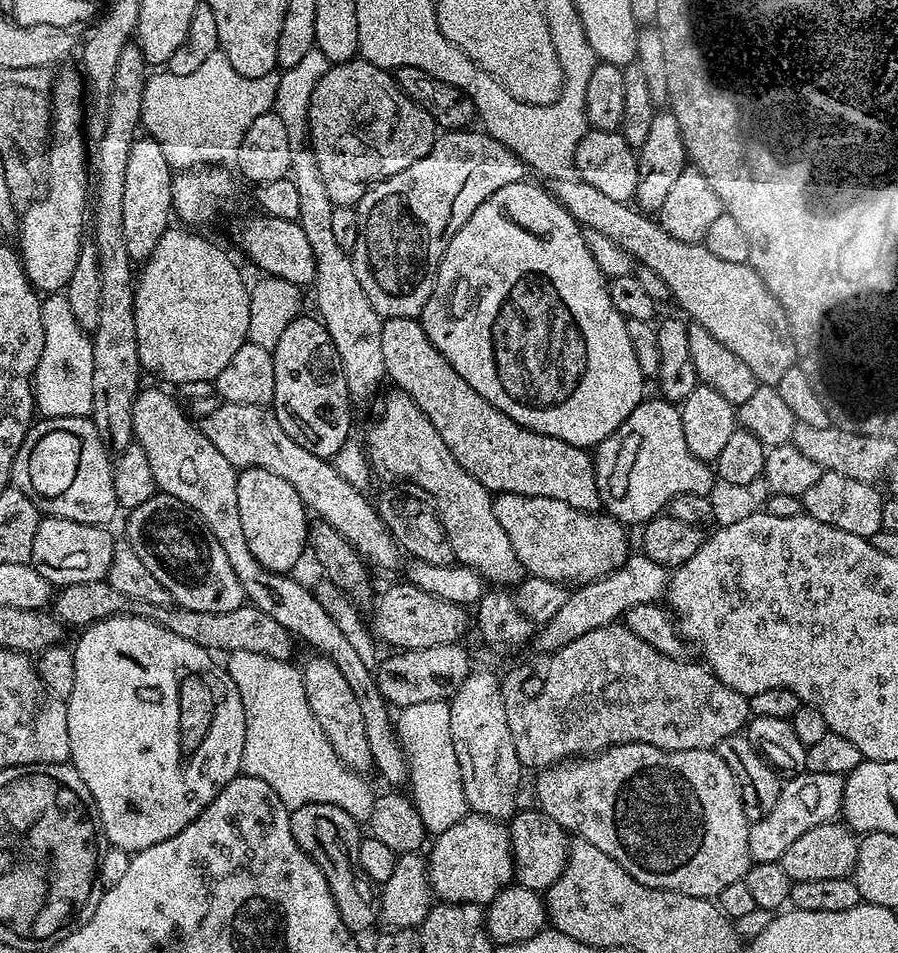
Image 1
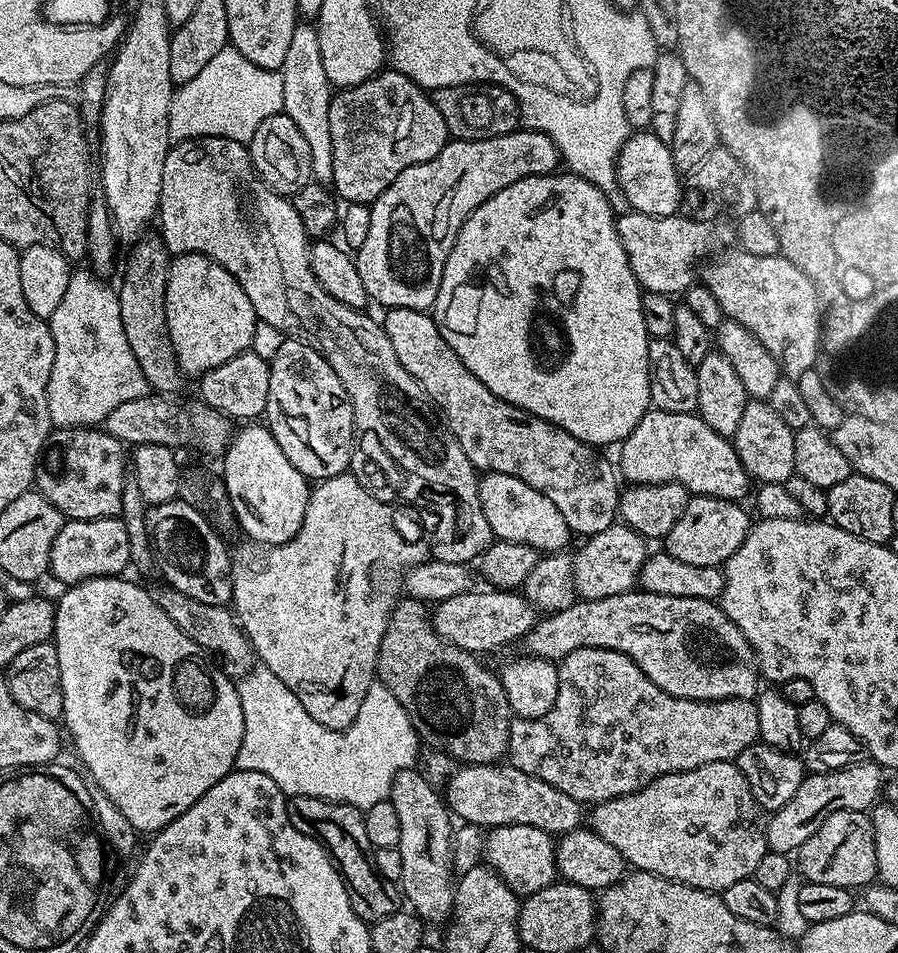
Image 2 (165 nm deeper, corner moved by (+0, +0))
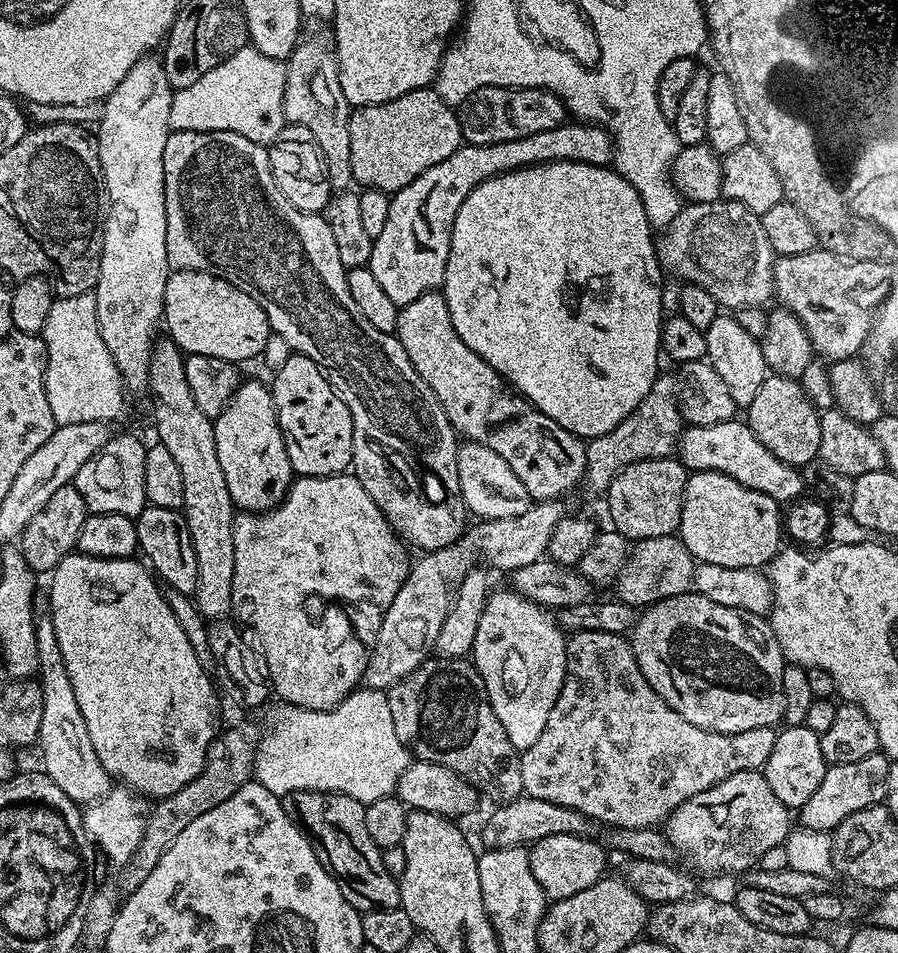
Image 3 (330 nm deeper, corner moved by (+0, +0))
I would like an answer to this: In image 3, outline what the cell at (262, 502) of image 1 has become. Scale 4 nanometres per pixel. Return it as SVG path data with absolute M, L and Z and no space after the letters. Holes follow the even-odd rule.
M245 379L236 387L232 401L224 407L220 416L215 417L214 442L218 450L218 463L222 466L222 475L226 478L226 487L230 490L230 498L240 512L269 512L284 499L289 486L292 485L294 473L276 417L272 390L267 383L259 384L256 380Z

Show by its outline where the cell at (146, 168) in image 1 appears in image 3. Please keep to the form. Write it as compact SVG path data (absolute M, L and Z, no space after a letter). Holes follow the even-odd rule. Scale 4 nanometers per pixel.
M170 338L157 339L150 354L147 395L152 396L152 420L156 423L155 439L170 454L182 474L186 498L182 515L194 542L198 558L198 582L194 599L196 608L209 621L216 622L232 612L234 594L234 518L238 515L218 463L214 442L213 417L202 414L194 403L194 394L186 383L185 353Z

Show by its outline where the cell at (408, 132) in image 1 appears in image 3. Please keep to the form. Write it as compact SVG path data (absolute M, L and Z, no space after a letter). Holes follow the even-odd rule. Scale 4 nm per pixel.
M435 87L419 88L410 90L410 94L402 94L390 102L382 102L374 106L357 108L350 118L350 166L353 167L353 181L361 189L376 188L379 192L395 194L418 174L430 170L442 158L450 158L454 150L462 147L460 135L460 117L453 105L442 102L442 98L436 93Z

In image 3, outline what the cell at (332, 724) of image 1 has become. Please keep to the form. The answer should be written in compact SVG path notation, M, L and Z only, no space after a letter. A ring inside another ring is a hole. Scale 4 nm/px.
M341 474L338 476L296 476L292 481L292 485L288 488L288 493L285 494L284 499L280 501L276 507L269 510L269 512L240 512L234 518L234 594L232 595L232 612L235 619L241 625L247 626L251 631L255 632L260 649L264 651L266 658L266 666L268 667L268 679L272 682L272 691L279 697L283 703L292 704L295 708L305 708L306 710L314 710L315 712L325 712L331 708L339 706L345 698L361 687L364 679L364 671L368 665L368 659L372 656L372 647L378 638L378 630L382 626L382 618L386 614L386 610L390 610L390 602L394 602L394 594L398 594L398 590L402 586L402 582L408 577L408 569L410 567L410 559L404 553L406 544L403 539L394 531L391 524L385 518L384 513L381 512L380 507L374 502L374 498L370 498L370 494L366 494L366 486L362 486L362 482L358 482L355 474Z

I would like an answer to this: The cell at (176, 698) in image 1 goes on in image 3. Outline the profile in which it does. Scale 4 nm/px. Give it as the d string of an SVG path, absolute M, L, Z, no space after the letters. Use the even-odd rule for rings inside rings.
M73 551L71 556L62 558L62 562L58 562L58 566L52 569L50 579L52 589L48 592L48 604L52 607L50 615L54 622L54 634L58 634L58 650L62 650L66 674L70 674L74 698L78 698L78 710L82 710L82 718L86 718L86 730L90 730L90 742L94 742L94 754L98 754L98 762L102 762L109 776L145 798L163 798L182 790L186 782L194 782L194 778L198 778L204 763L208 760L208 748L216 739L218 729L221 727L220 720L216 717L220 712L221 697L218 695L214 680L212 684L213 677L204 671L202 662L198 662L194 646L190 646L186 634L182 634L182 626L178 626L178 618L174 618L174 610L170 610L157 577L136 558L126 560L94 558Z

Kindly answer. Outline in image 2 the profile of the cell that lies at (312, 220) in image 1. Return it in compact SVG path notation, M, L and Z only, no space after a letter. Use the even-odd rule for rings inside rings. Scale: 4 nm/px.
M313 23L296 24L279 73L282 78L283 112L294 120L306 140L306 146L310 146L312 179L318 184L331 185L334 174L334 142L331 142L330 137L329 112L334 89L326 77L326 70L323 69L322 52Z

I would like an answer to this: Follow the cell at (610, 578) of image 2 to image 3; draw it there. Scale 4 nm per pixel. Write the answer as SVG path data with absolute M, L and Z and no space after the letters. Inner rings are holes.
M679 535L646 538L631 549L628 560L614 585L615 595L633 606L656 604L659 600L674 598L692 588L697 561L693 560Z

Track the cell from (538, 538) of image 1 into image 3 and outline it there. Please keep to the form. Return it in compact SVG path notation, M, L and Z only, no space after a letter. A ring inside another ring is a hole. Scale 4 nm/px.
M469 440L461 443L456 449L458 454L458 486L460 497L464 500L465 509L472 512L480 520L494 518L514 518L518 514L526 514L534 501L532 495L522 486L522 478L510 470L506 458L494 454L490 446L482 446L478 442Z

